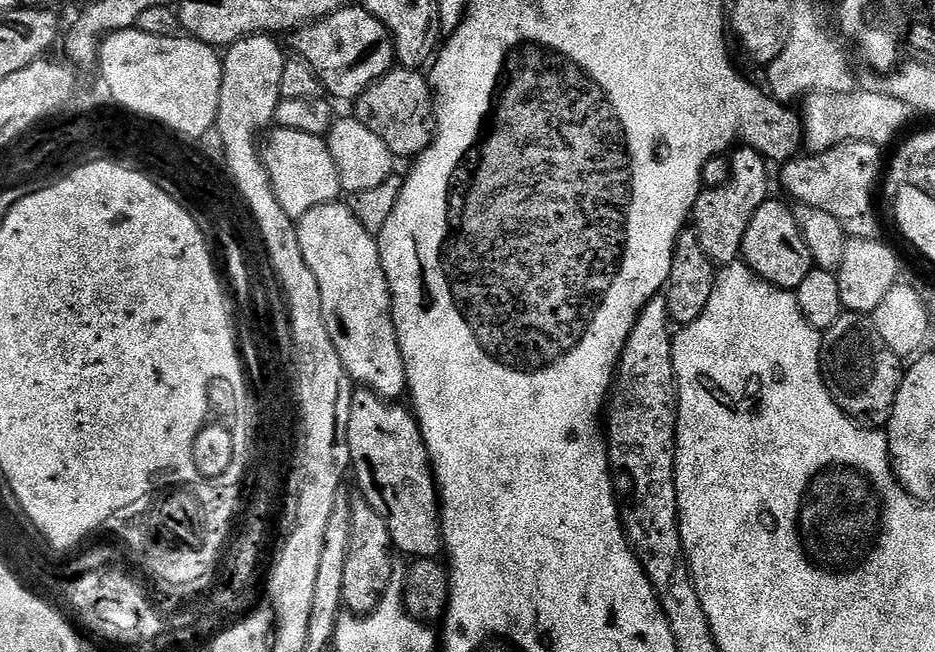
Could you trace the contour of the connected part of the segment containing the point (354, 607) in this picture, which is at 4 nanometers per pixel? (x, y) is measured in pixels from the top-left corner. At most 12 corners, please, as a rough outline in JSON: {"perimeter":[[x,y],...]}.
{"perimeter":[[352,505],[342,598],[365,617],[390,586],[394,549],[382,514]]}

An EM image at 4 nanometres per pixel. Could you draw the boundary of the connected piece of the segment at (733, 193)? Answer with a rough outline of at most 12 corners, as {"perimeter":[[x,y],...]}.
{"perimeter":[[756,149],[731,153],[732,175],[705,187],[690,217],[717,266],[741,259],[746,226],[768,192]]}

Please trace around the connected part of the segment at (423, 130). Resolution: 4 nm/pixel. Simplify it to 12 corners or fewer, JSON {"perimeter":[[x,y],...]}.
{"perimeter":[[393,67],[354,101],[354,119],[393,157],[432,144],[423,71]]}

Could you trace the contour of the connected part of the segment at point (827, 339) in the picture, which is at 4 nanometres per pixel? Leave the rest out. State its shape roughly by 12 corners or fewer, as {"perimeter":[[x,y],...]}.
{"perimeter":[[871,315],[823,329],[820,373],[861,428],[887,429],[905,371]]}

